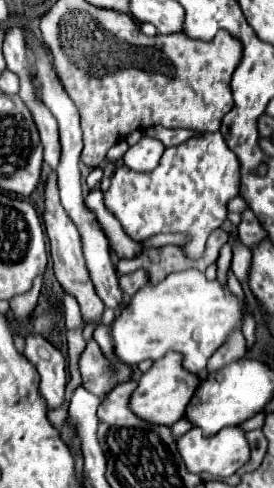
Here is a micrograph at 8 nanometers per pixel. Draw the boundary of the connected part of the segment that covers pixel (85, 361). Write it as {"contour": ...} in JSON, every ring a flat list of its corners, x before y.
{"contour":[[96,340,86,342,86,348,78,358,78,370,82,374,82,386,96,396,104,396,110,388,114,388,114,384,120,384,120,380,131,380,133,371,123,363,112,366,94,342]]}

